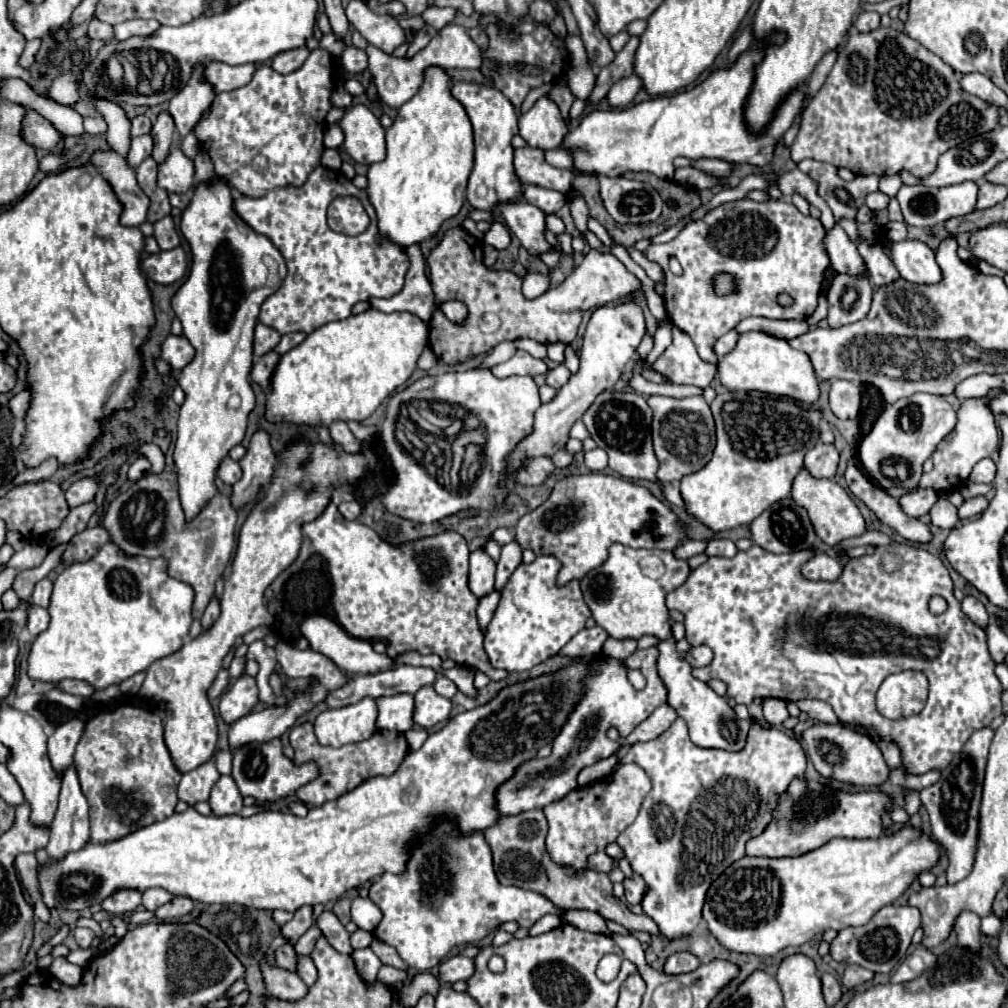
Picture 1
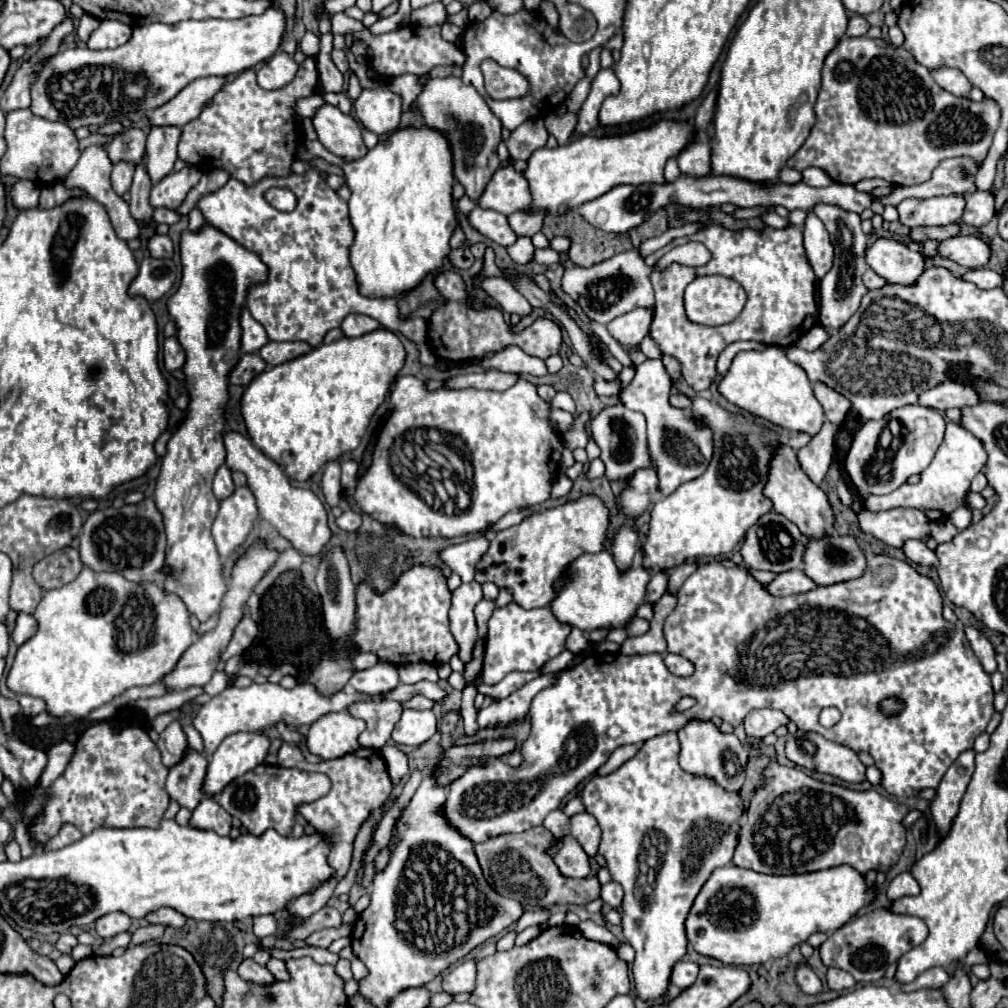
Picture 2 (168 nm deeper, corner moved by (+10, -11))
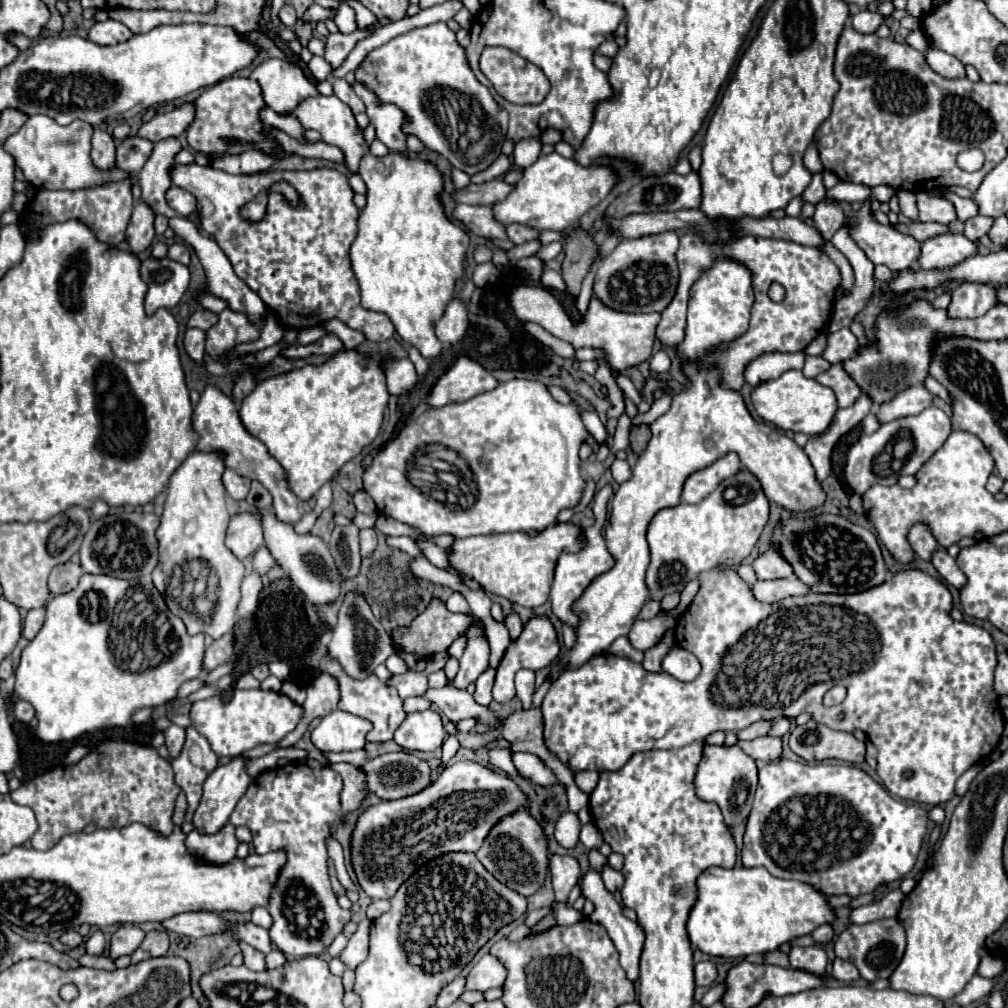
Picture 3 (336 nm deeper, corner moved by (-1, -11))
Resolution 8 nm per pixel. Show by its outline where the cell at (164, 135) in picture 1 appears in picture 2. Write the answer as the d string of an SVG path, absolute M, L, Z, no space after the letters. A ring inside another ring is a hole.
M141 162L137 164L135 176L133 176L131 200L129 200L131 214L139 224L147 222L153 214L153 206L149 204L149 192L151 192L151 180L149 180L149 174L145 172L145 162Z

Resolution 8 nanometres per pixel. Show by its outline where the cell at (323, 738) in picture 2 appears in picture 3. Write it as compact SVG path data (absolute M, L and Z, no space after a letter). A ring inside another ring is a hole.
M334 710L320 720L310 738L320 752L350 752L364 748L364 738L370 730L372 724L368 720L342 710Z

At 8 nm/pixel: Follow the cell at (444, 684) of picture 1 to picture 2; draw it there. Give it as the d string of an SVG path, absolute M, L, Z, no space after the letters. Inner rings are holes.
M413 696L409 702L405 702L405 708L413 708L413 710L425 710L425 708L433 708L433 700L425 698L425 696Z

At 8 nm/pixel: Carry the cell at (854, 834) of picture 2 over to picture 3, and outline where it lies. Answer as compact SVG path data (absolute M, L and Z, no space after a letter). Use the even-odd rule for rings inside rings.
M778 758L760 768L758 778L742 846L742 864L746 868L764 866L772 876L800 880L824 896L846 894L852 898L902 880L914 868L928 830L928 812L892 798L868 772L844 764L802 764Z

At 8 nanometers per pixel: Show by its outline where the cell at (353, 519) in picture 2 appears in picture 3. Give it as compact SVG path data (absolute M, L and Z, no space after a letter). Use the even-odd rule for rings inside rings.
M360 530L360 554L362 558L372 558L376 550L376 532L370 530Z

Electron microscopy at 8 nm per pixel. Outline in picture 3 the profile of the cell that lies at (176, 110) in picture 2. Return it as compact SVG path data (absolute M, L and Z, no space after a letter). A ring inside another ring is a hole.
M182 104L170 112L156 114L150 122L144 122L138 130L138 136L156 144L160 140L180 136L192 124L192 120L194 120L194 104Z

